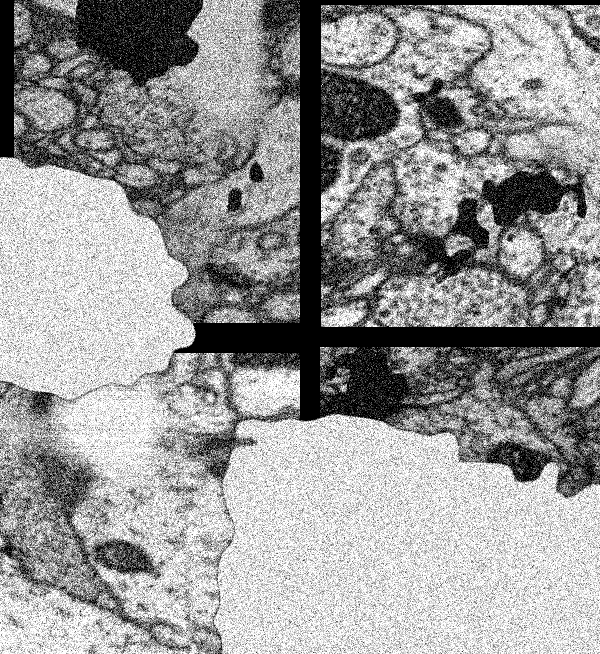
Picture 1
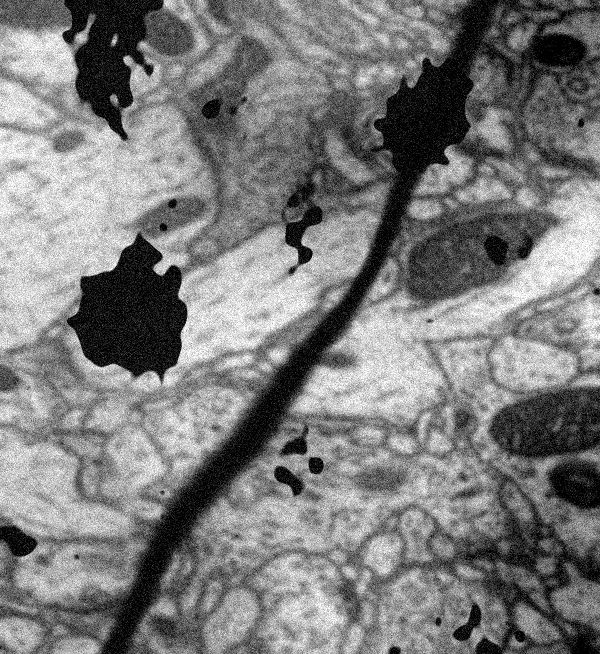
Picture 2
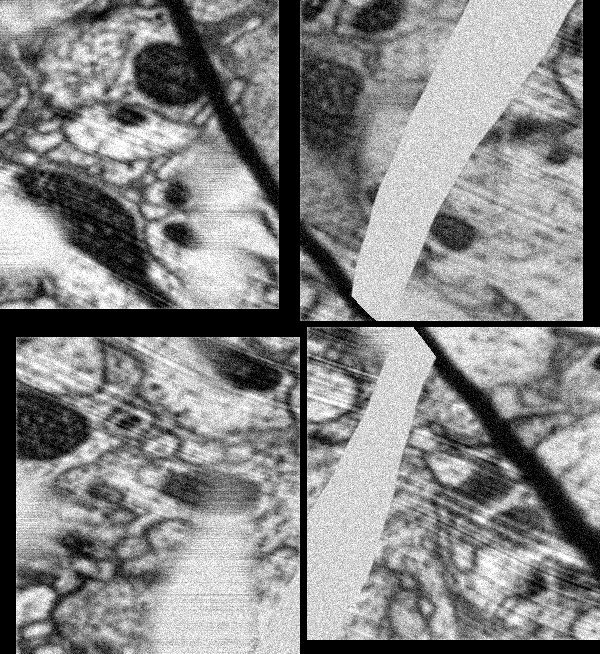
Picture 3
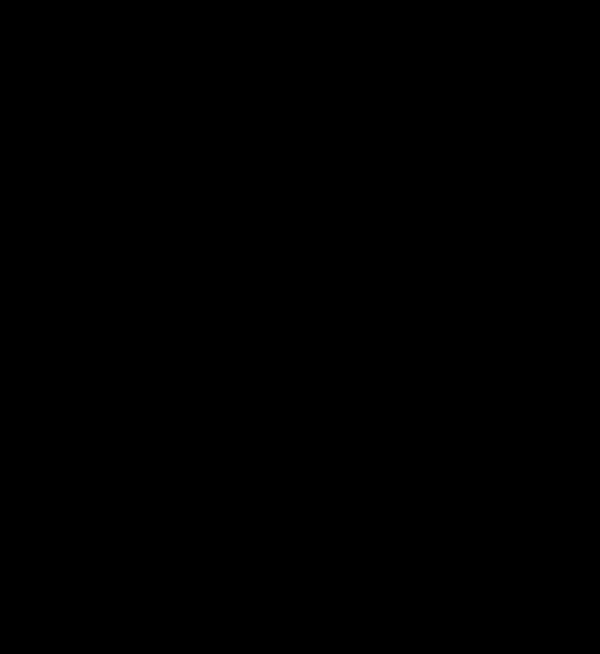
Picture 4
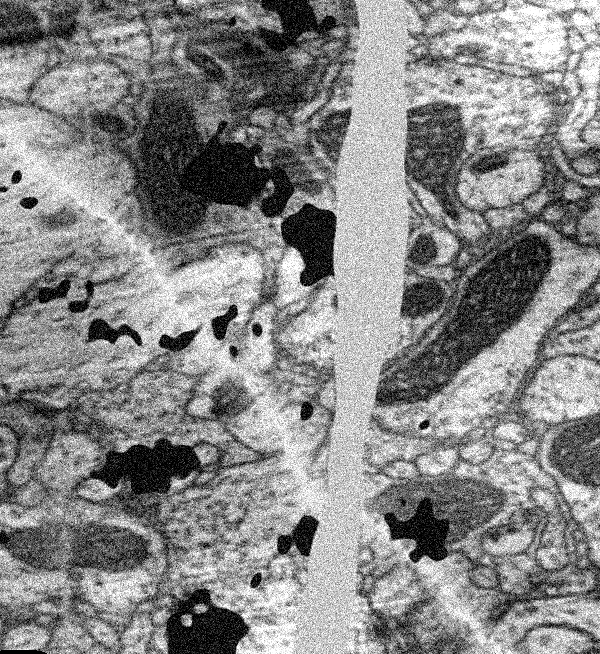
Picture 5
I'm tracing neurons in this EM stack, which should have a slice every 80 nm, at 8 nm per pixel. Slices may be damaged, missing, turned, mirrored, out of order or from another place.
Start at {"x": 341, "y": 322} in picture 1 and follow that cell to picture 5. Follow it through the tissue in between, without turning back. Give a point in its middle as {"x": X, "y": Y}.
{"x": 555, "y": 642}

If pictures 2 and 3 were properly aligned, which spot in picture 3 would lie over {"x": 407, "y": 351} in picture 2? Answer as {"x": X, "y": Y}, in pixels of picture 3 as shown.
{"x": 191, "y": 361}

